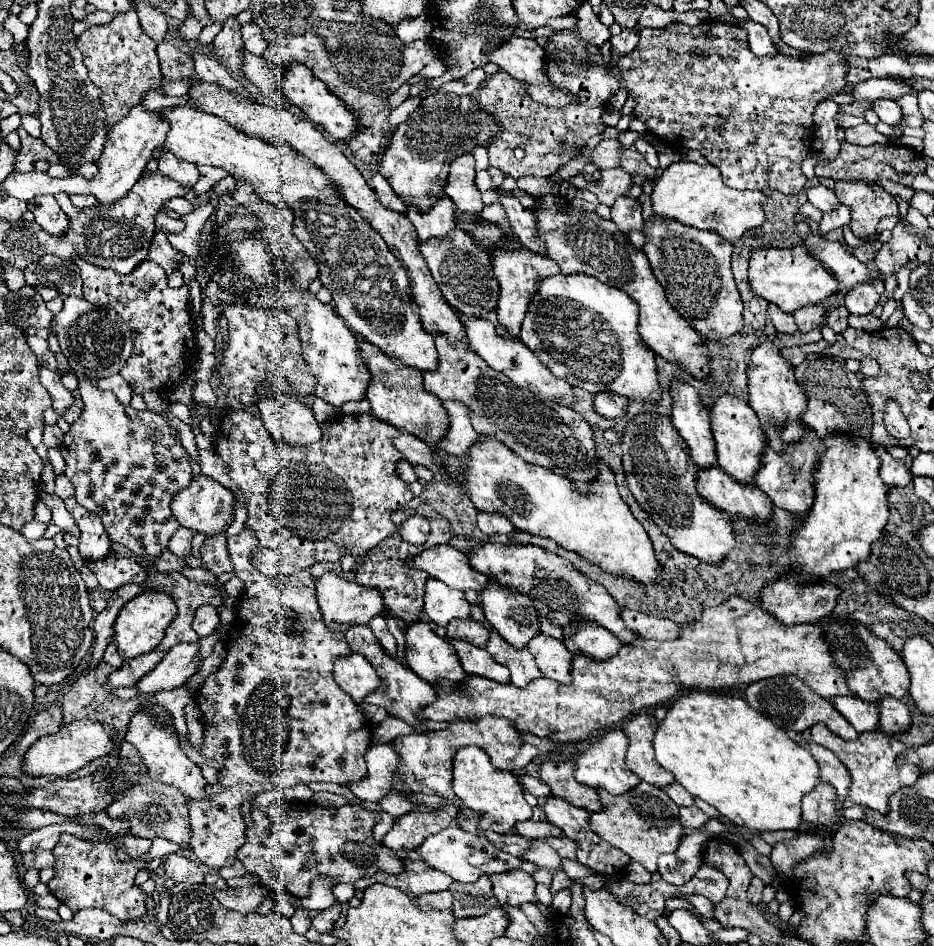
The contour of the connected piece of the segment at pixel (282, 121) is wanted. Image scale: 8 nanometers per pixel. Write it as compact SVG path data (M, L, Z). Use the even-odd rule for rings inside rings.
M195 82L189 96L199 110L225 120L235 130L239 130L247 136L271 142L273 146L291 146L299 156L303 156L305 160L315 164L319 170L323 170L323 174L329 178L329 184L339 192L339 196L347 204L357 208L357 212L371 224L371 228L375 232L379 232L379 236L387 242L391 252L399 258L399 262L407 270L411 294L419 306L423 328L433 336L437 336L437 334L447 336L447 340L451 344L457 344L457 342L467 344L465 326L459 320L457 312L443 300L443 294L439 292L439 288L437 288L437 284L419 252L417 232L415 232L415 226L407 220L407 214L399 214L399 212L383 208L383 204L377 202L375 192L369 188L369 184L365 182L361 172L347 160L347 156L335 144L331 144L317 128L313 128L311 122L297 118L295 114L291 114L285 108L271 108L265 104L257 104L253 100L235 100L235 96L231 96L229 92L223 92L223 88L215 88L213 84L207 84L207 82Z

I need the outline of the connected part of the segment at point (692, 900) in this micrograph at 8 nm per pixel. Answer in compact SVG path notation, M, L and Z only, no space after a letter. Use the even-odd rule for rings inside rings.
M675 894L675 898L683 898L683 900L687 900L689 904L693 904L695 906L695 910L697 912L701 912L703 916L711 916L711 900L707 900L705 896L699 896L699 894Z

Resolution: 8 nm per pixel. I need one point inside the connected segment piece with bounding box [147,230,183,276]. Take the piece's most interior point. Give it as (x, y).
(161, 252)

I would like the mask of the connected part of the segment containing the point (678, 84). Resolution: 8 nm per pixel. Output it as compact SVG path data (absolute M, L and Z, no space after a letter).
M707 20L705 24L699 24L699 26L687 26L687 24L673 22L673 24L667 24L665 28L657 28L657 30L643 28L639 32L637 48L633 52L625 54L623 58L619 58L617 68L621 72L621 78L625 82L627 92L631 92L637 98L637 106L633 110L637 120L641 120L647 126L647 130L653 136L661 138L663 142L679 142L687 150L699 150L707 158L709 164L713 164L713 166L717 166L721 170L723 182L729 188L737 188L737 190L761 190L761 192L779 190L783 194L797 194L797 192L801 192L801 188L807 182L805 174L801 172L801 162L807 156L807 152L811 148L811 142L813 142L813 120L811 120L813 110L815 110L815 106L821 100L825 100L829 96L835 96L837 92L847 88L847 84L845 84L847 62L841 56L841 52L831 50L827 54L811 54L811 56L801 58L801 60L795 58L795 56L785 56L785 54L775 54L773 58L769 58L769 56L767 58L757 58L749 50L747 42L739 40L739 26L723 24L723 22L715 22L715 20Z

